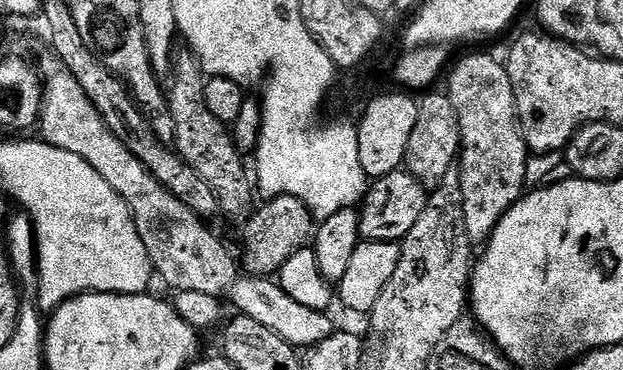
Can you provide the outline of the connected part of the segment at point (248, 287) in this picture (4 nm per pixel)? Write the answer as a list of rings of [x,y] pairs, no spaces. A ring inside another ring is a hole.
[[[49,58],[45,65],[40,65],[43,77],[43,95],[39,115],[40,139],[45,143],[79,154],[83,162],[90,164],[98,174],[123,198],[133,216],[135,230],[143,240],[153,271],[174,293],[199,290],[199,294],[211,294],[226,298],[246,316],[254,320],[257,328],[266,328],[268,332],[279,334],[283,342],[293,348],[304,350],[323,342],[335,331],[335,324],[325,312],[299,306],[281,289],[280,283],[273,278],[258,278],[239,271],[239,264],[221,245],[221,240],[213,236],[206,221],[196,216],[190,208],[183,206],[141,163],[107,130],[103,118],[83,94],[83,88],[62,66],[60,60]]]

